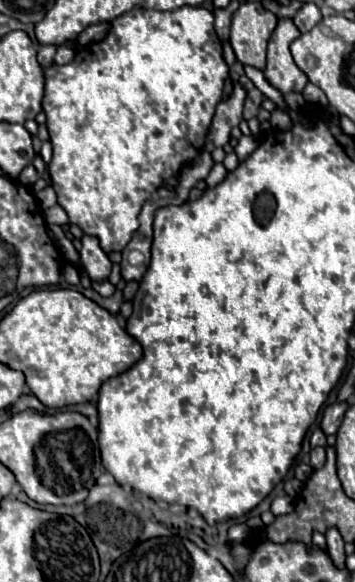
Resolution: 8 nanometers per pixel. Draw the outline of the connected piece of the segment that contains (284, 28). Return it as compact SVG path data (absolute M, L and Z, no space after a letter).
M279 20L275 28L269 48L267 48L267 68L265 78L279 88L283 94L289 92L303 92L309 78L297 68L293 56L289 52L289 44L299 36L299 30L291 20Z

